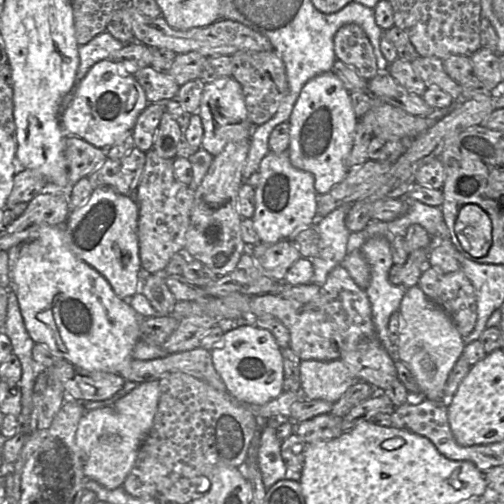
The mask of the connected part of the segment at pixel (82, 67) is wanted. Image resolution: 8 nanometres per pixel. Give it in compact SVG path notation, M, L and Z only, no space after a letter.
M107 31L98 34L87 44L79 46L79 66L73 88L78 86L94 64L106 60L113 52L122 49L123 46L122 42L115 39Z

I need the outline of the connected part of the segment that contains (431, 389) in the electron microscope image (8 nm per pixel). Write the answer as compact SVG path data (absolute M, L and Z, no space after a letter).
M418 285L406 289L399 312L401 326L398 359L412 372L425 399L447 401L444 390L451 370L462 355L465 346L463 337L449 314L435 304Z

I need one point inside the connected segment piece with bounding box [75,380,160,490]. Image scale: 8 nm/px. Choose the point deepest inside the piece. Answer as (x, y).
(111, 437)

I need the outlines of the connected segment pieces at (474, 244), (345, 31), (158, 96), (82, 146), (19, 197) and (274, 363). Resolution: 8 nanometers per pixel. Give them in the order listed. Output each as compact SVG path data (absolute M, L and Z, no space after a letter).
M464 205L455 222L455 232L463 249L474 258L488 254L492 245L492 223L484 209Z
M346 24L336 32L334 51L337 59L353 67L366 80L379 73L373 46L365 31L357 24Z
M150 66L138 70L134 77L144 89L149 103L174 99L180 88L166 72L156 71Z
M76 136L65 138L64 152L70 186L73 186L81 178L88 177L107 158L107 151L96 148Z
M19 166L19 171L14 176L13 189L7 199L6 208L12 209L20 202L29 203L44 192L47 184L47 179L39 171Z
M246 324L225 332L222 342L211 350L214 368L230 395L240 402L263 405L283 390L284 371L281 348L273 334L255 324Z

